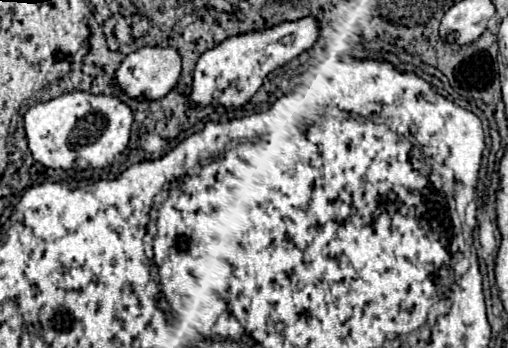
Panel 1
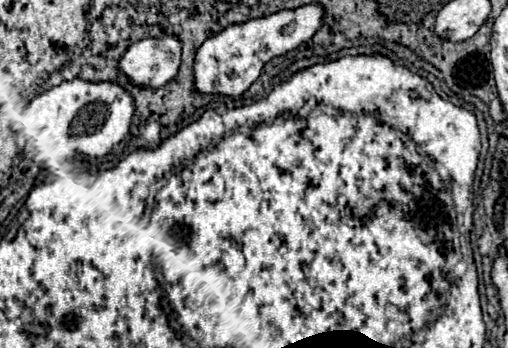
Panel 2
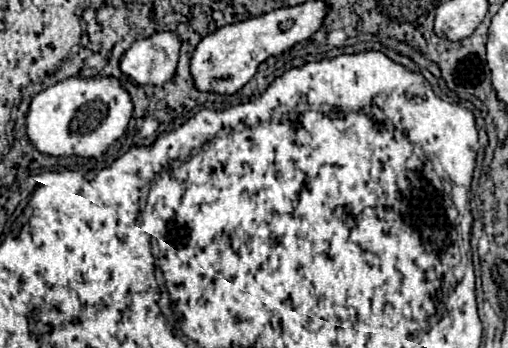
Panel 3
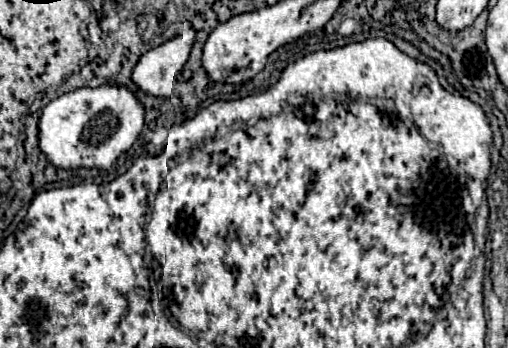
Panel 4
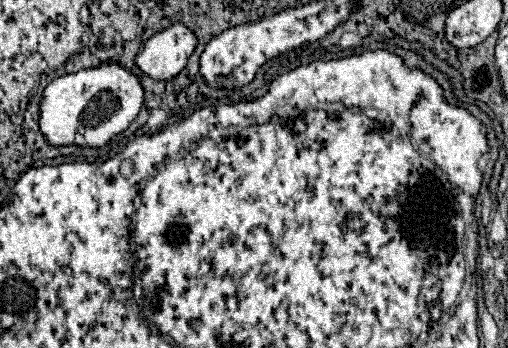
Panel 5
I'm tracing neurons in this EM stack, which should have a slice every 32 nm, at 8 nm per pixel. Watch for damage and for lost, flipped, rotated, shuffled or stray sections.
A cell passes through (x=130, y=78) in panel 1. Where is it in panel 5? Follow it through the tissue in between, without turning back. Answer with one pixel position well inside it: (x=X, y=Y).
(x=163, y=57)

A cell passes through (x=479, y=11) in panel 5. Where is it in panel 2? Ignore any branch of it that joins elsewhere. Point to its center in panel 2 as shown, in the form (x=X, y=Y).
(x=462, y=18)

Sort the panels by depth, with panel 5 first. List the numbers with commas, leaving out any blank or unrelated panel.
5, 4, 3, 2, 1

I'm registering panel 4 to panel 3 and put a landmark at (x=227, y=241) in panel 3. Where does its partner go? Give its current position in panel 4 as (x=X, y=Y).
(x=233, y=235)

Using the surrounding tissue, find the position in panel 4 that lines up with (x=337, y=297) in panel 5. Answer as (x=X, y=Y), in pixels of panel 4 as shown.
(x=344, y=289)

